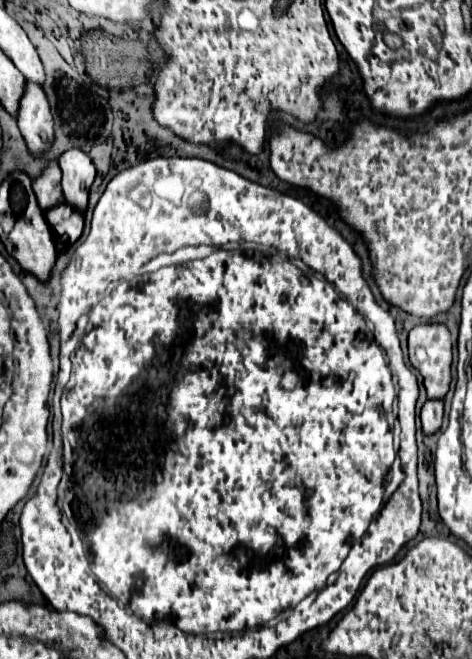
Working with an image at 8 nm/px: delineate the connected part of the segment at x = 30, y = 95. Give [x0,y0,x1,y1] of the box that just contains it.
[18,82,54,154]

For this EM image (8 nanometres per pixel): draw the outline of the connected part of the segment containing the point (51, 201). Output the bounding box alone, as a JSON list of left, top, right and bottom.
[32,160,62,210]

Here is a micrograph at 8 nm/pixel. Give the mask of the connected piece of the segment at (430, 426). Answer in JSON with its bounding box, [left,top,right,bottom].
[420,400,444,434]

